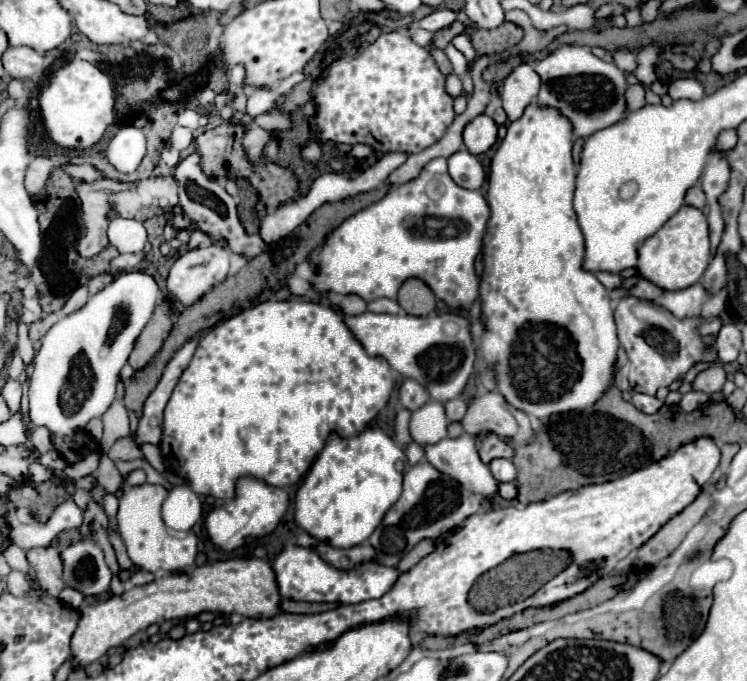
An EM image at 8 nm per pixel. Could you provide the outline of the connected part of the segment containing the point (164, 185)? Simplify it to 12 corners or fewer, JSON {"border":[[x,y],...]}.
{"border":[[172,174],[78,182],[92,258],[110,246],[112,210],[144,220],[178,204]]}

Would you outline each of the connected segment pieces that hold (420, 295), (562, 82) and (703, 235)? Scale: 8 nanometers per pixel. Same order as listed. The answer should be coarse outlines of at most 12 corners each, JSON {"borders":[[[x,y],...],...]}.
{"borders":[[[410,278],[398,292],[406,314],[428,316],[436,298],[422,280]],[[588,46],[532,68],[574,138],[626,114],[626,74]],[[682,206],[638,246],[636,270],[662,290],[700,282],[708,220]]]}

